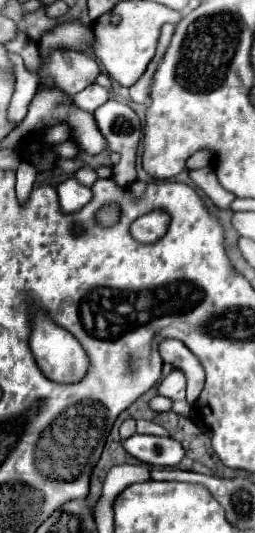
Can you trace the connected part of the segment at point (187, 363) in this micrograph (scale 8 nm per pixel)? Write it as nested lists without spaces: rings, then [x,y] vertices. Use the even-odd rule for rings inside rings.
[[[176,339],[162,341],[160,343],[160,353],[162,353],[164,363],[170,363],[172,367],[180,369],[186,375],[186,381],[188,381],[186,401],[188,401],[188,405],[194,405],[198,395],[202,393],[204,379],[206,379],[202,363],[182,341],[176,341]]]

